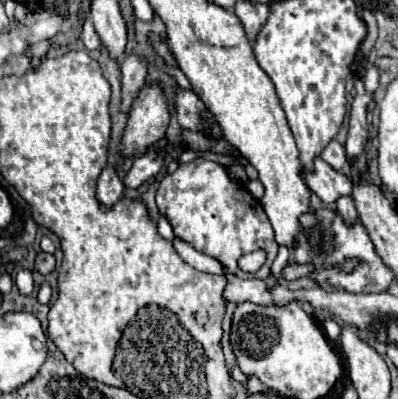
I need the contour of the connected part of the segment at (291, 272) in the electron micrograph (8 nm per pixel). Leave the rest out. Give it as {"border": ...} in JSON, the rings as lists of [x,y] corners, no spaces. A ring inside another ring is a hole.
{"border":[[[287,264],[285,268],[283,268],[283,276],[287,278],[287,280],[293,280],[293,278],[301,278],[301,276],[307,276],[311,272],[311,266],[297,266],[297,264]]]}

